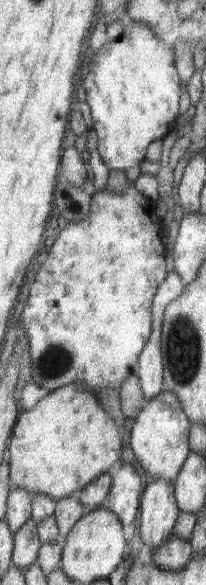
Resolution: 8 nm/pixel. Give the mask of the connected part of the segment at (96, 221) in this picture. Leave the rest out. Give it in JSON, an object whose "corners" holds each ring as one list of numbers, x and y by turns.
{"corners":[[134,180,128,181,127,187,121,192,112,192,106,188,104,191,96,193,93,199,92,213,88,218,76,221,64,230,60,240,54,243,54,250,45,256,42,268,35,271,36,280,31,286,28,306,26,306,26,310,23,310,22,319,24,319,24,328,30,335,30,352,34,357,34,366,36,366,34,368,34,381,52,391,70,385,70,383,80,382,103,394,109,386,120,389,126,383,126,379,130,379,132,375,140,376,141,356,154,335,154,298,156,298,161,286,168,280,171,272,167,256,168,234,163,222,165,213,159,212,159,203,154,198,146,196]]}

